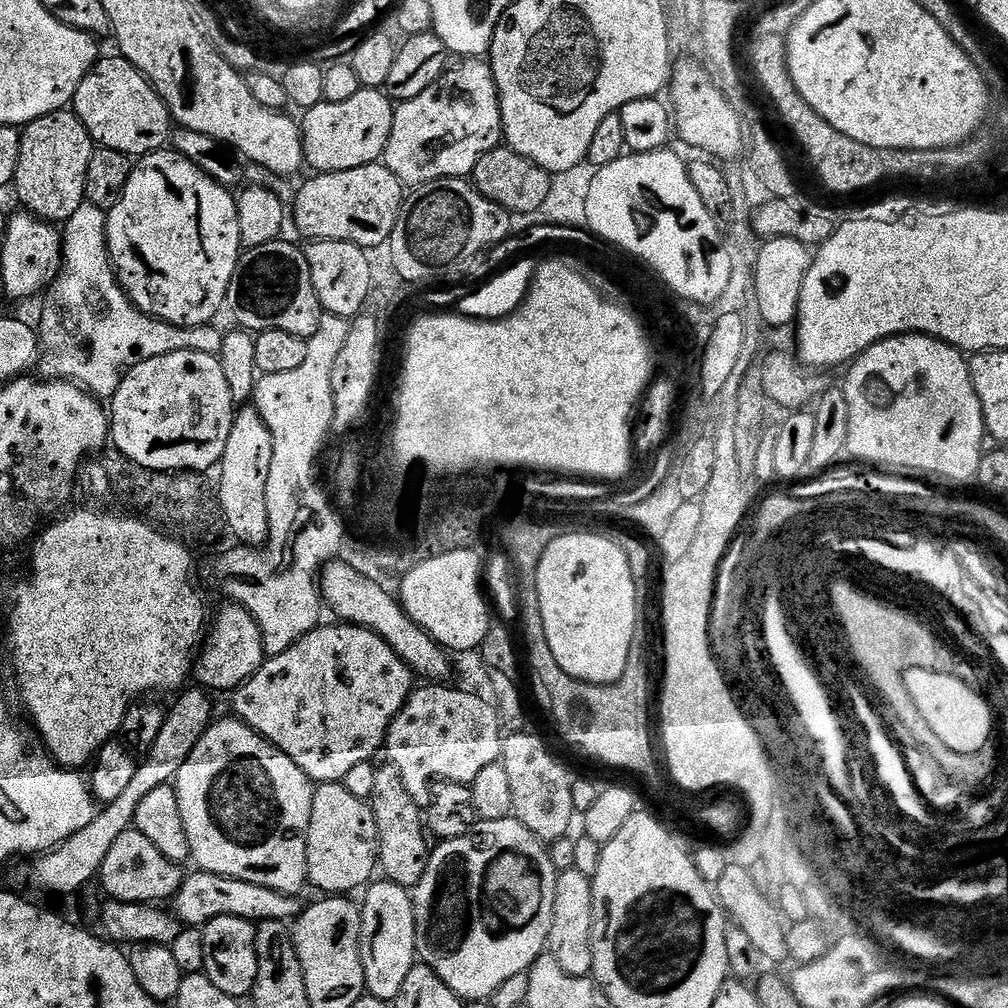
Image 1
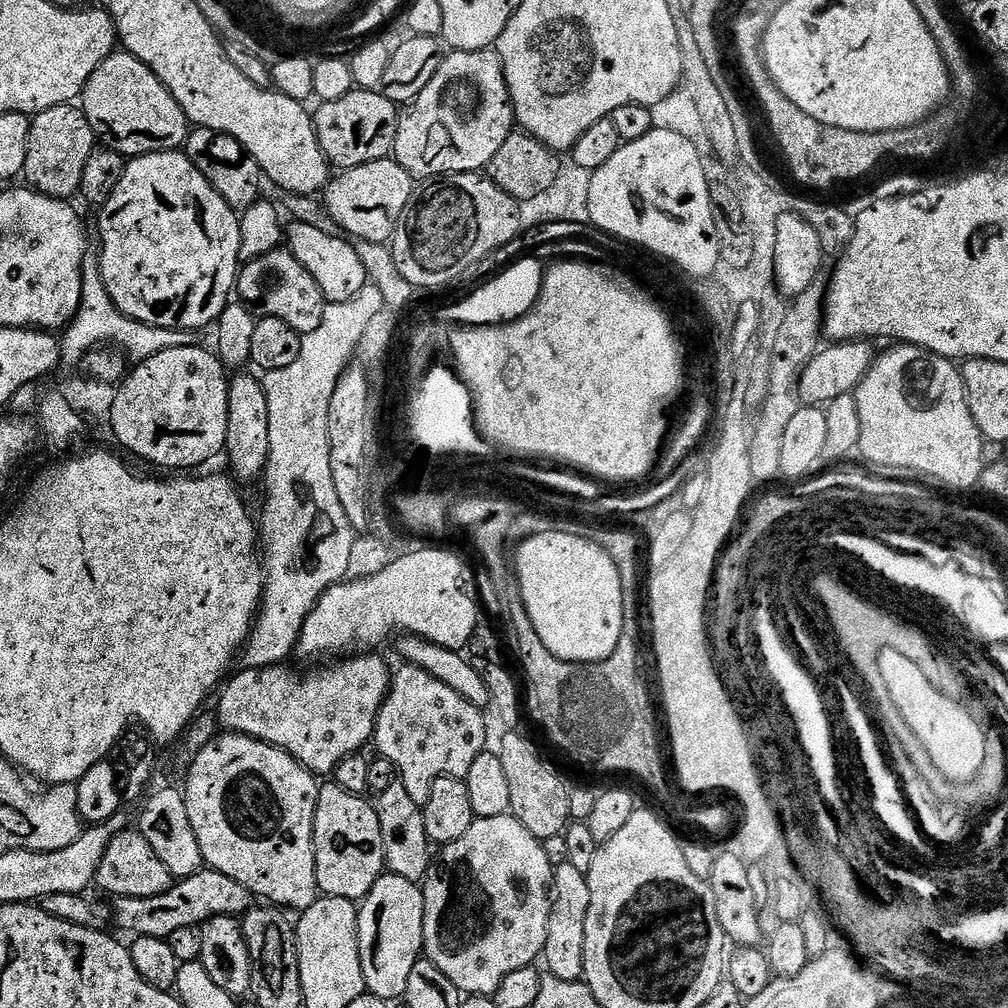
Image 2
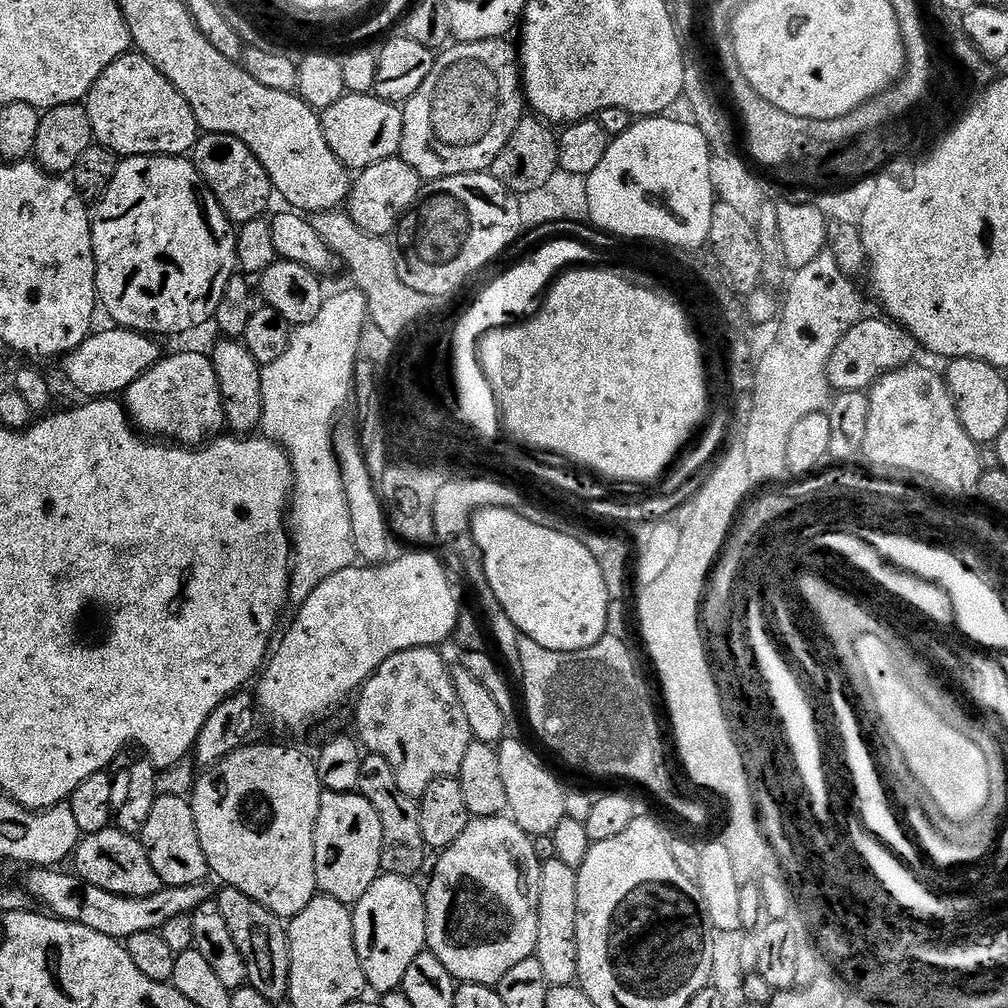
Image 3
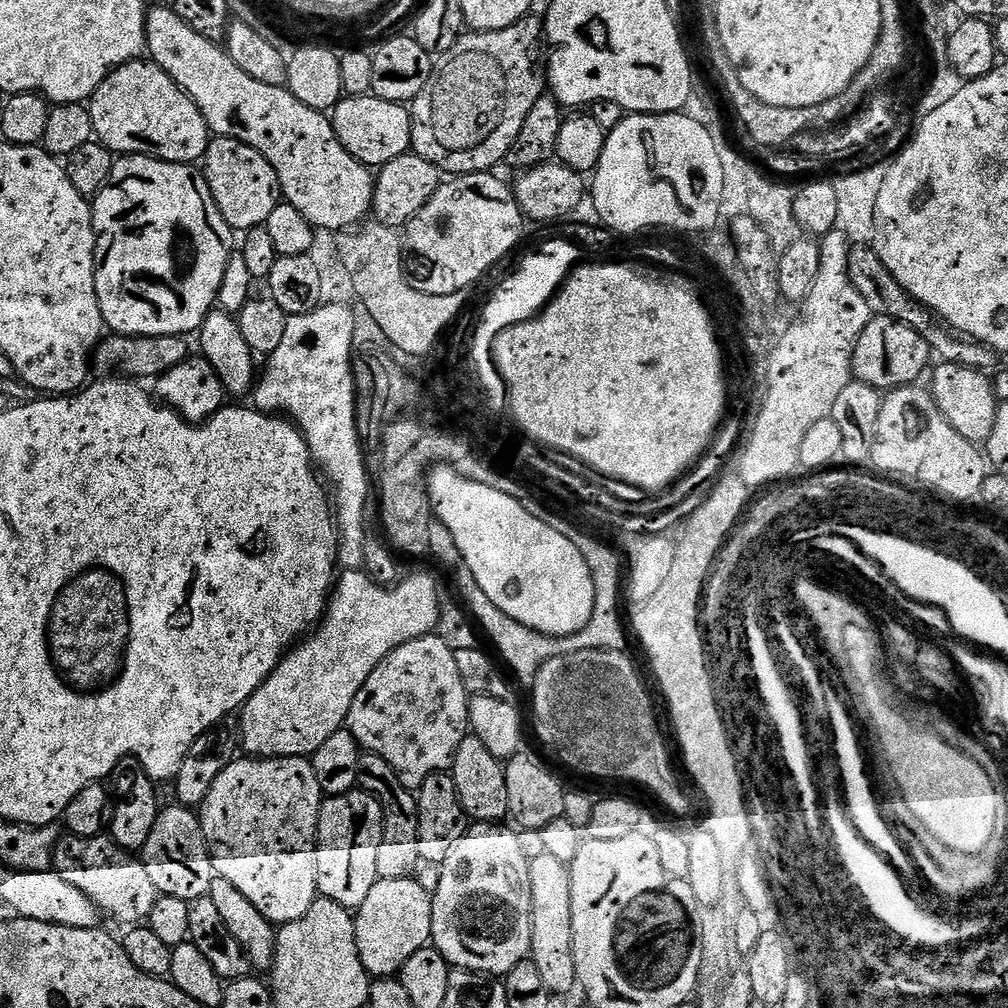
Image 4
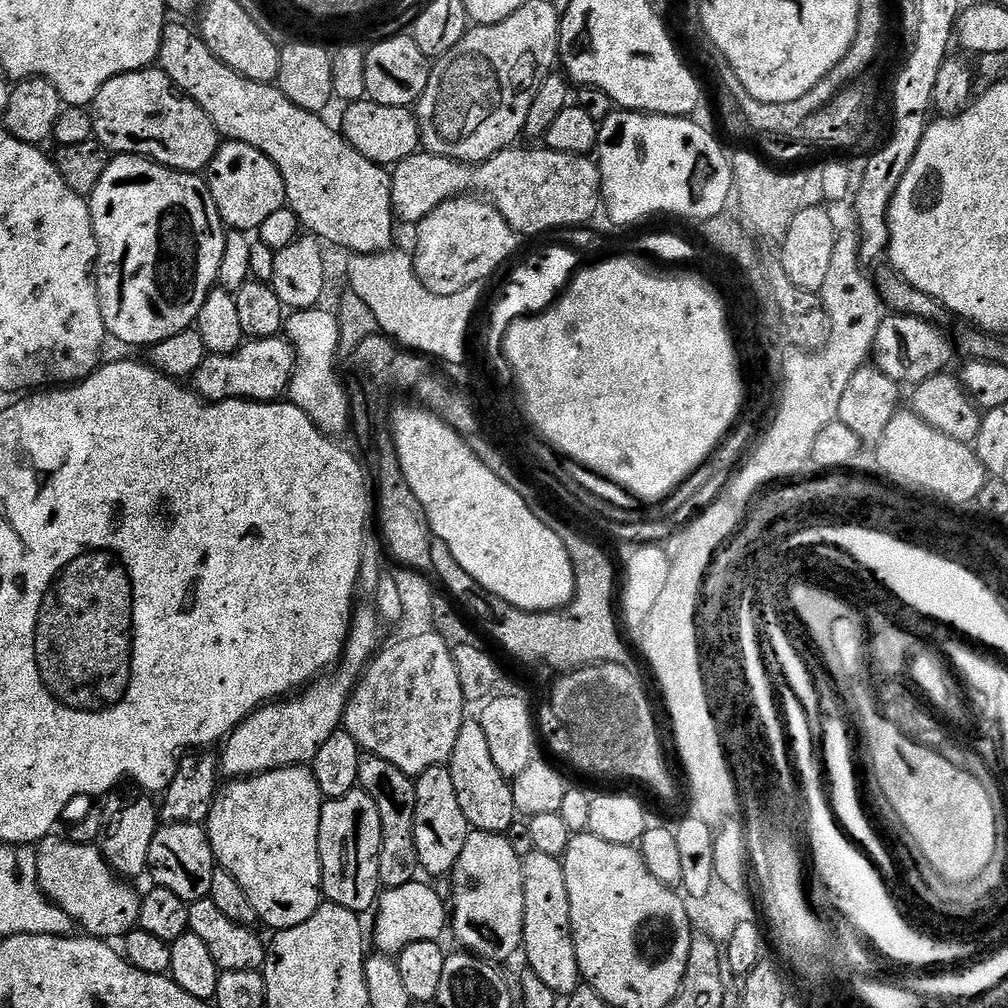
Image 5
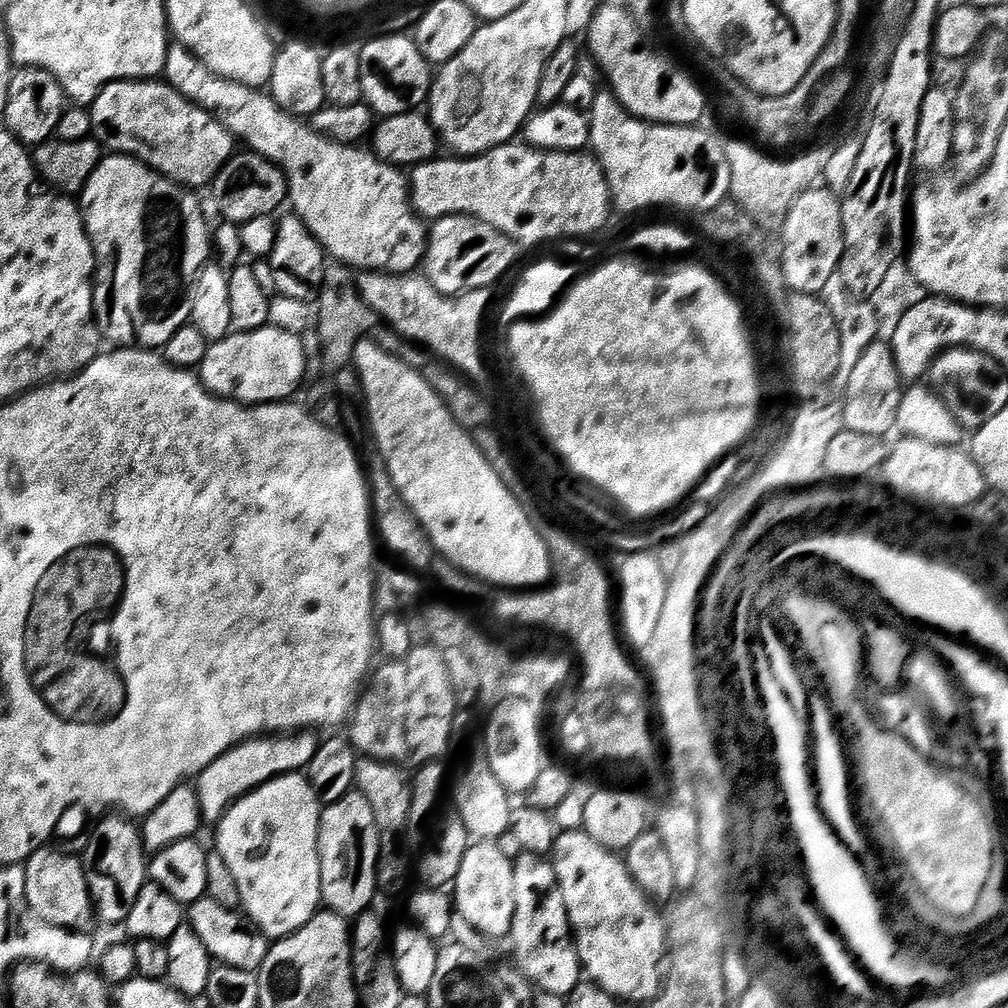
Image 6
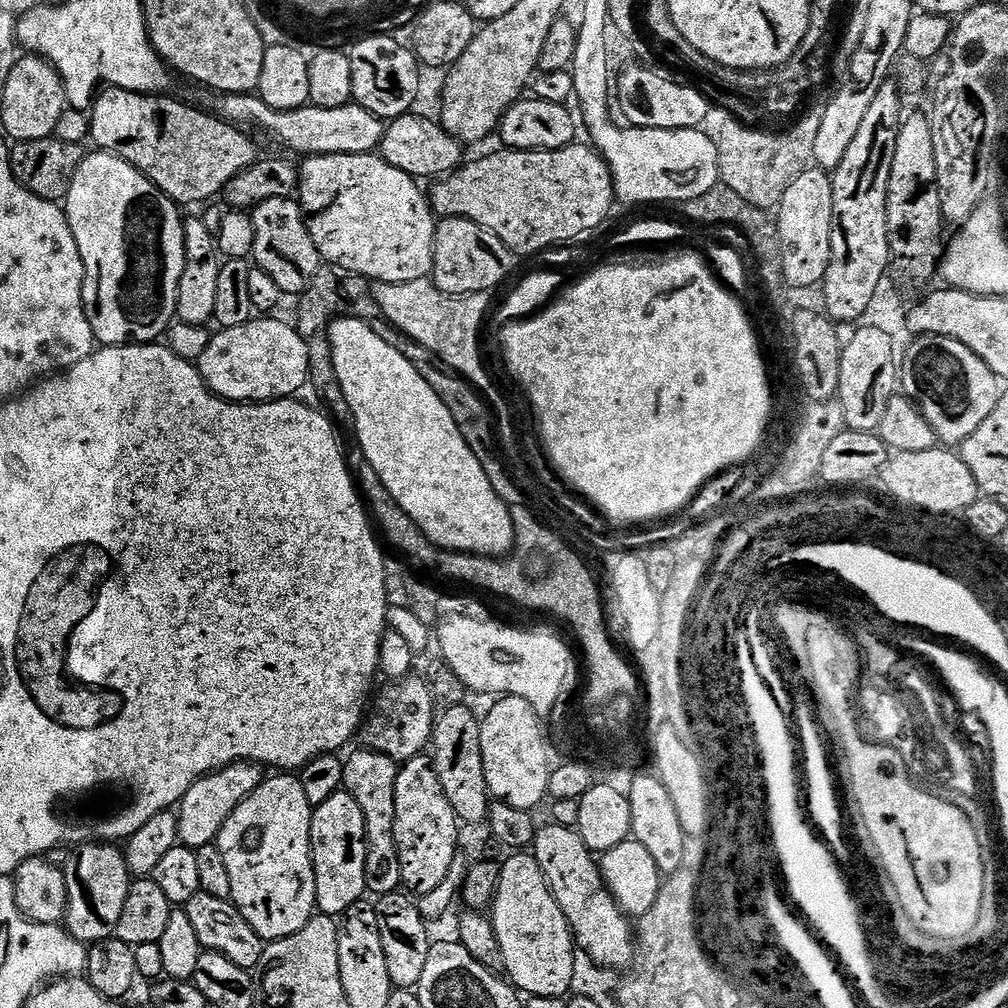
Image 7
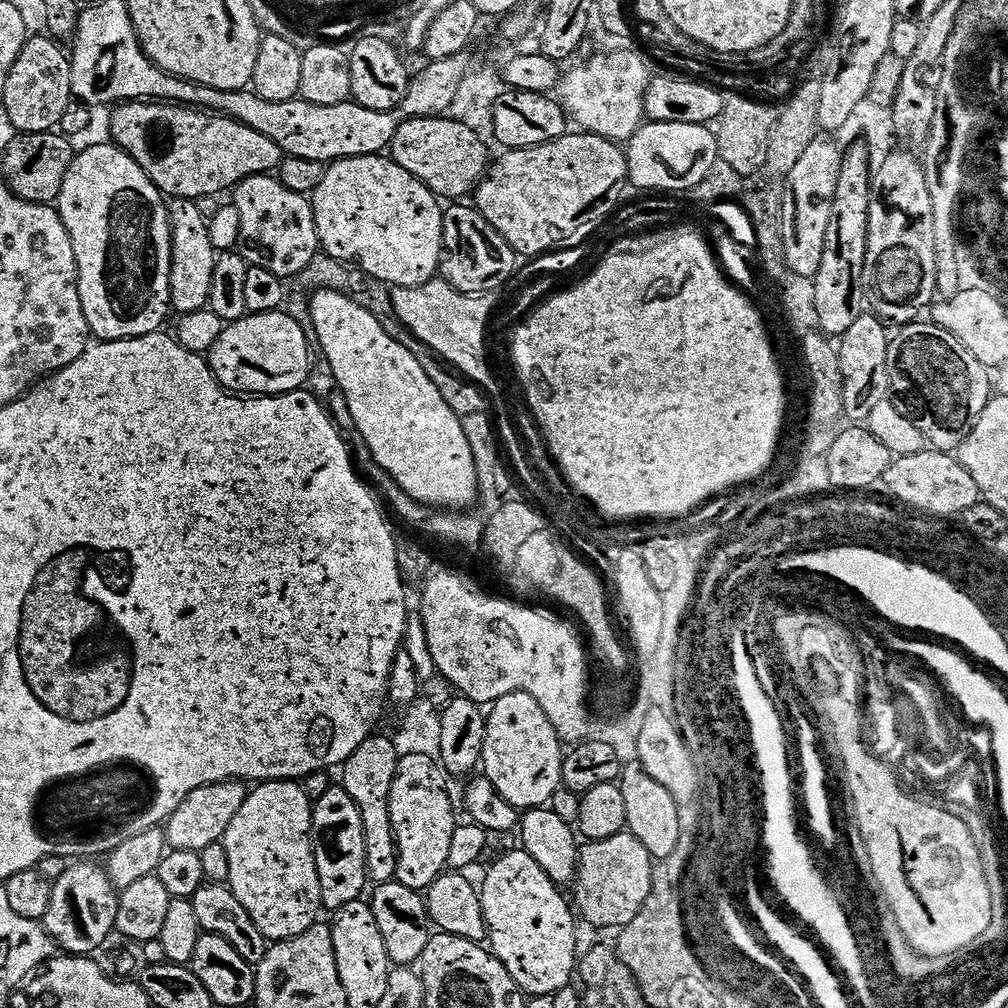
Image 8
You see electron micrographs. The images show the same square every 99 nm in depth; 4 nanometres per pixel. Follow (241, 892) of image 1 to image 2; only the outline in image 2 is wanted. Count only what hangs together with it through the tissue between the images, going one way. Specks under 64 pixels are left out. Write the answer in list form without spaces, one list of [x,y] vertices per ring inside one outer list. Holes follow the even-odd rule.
[[[205,866],[199,872],[177,879],[170,890],[154,898],[115,897],[111,910],[114,924],[124,932],[132,932],[133,937],[167,940],[174,930],[182,930],[182,926],[203,926],[210,918],[219,916],[243,917],[253,904],[253,894],[242,882],[234,882],[234,878],[226,878],[226,874]]]

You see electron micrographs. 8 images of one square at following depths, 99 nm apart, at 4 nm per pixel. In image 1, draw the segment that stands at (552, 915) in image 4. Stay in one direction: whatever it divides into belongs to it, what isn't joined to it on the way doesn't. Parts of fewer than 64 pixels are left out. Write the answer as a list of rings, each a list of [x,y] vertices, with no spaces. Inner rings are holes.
[[[571,868],[559,873],[556,877],[556,897],[554,898],[554,918],[548,935],[548,948],[550,955],[556,959],[558,966],[566,970],[571,976],[592,976],[592,927],[594,926],[594,894],[592,893],[592,878],[582,874],[579,870]]]

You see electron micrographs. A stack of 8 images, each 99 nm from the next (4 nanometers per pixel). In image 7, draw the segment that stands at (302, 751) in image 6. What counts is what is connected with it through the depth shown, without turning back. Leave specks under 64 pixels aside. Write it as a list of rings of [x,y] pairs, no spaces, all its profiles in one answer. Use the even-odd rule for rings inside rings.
[[[237,762],[194,782],[194,786],[190,786],[190,790],[178,805],[179,843],[193,850],[213,843],[224,823],[230,818],[230,814],[234,814],[234,810],[246,797],[254,794],[262,779],[260,772],[261,769],[251,762]]]

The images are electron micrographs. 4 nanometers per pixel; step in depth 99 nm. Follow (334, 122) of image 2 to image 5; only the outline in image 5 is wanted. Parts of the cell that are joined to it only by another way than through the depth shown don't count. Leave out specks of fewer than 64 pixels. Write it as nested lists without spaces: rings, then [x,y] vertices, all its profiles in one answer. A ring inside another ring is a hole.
[[[355,100],[343,109],[344,128],[342,135],[358,154],[362,154],[370,162],[385,166],[401,164],[410,158],[421,147],[420,122],[412,108],[398,106],[382,106],[369,100]]]

